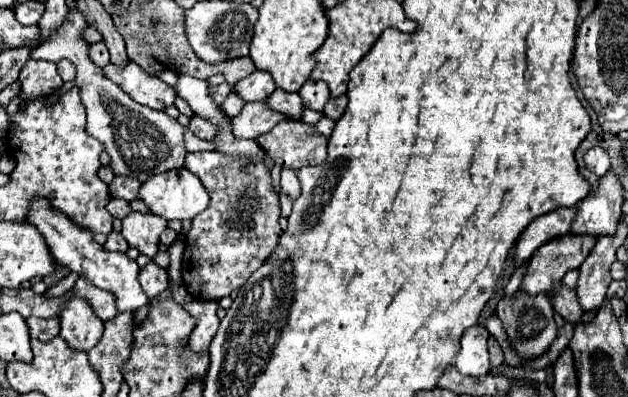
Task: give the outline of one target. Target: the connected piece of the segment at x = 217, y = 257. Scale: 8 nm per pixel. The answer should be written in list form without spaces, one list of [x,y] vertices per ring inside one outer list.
[[[221,151],[187,153],[185,167],[201,179],[211,201],[209,207],[193,219],[185,239],[183,285],[189,295],[203,301],[219,301],[259,269],[279,245],[279,195],[271,183],[263,161],[239,163]]]

